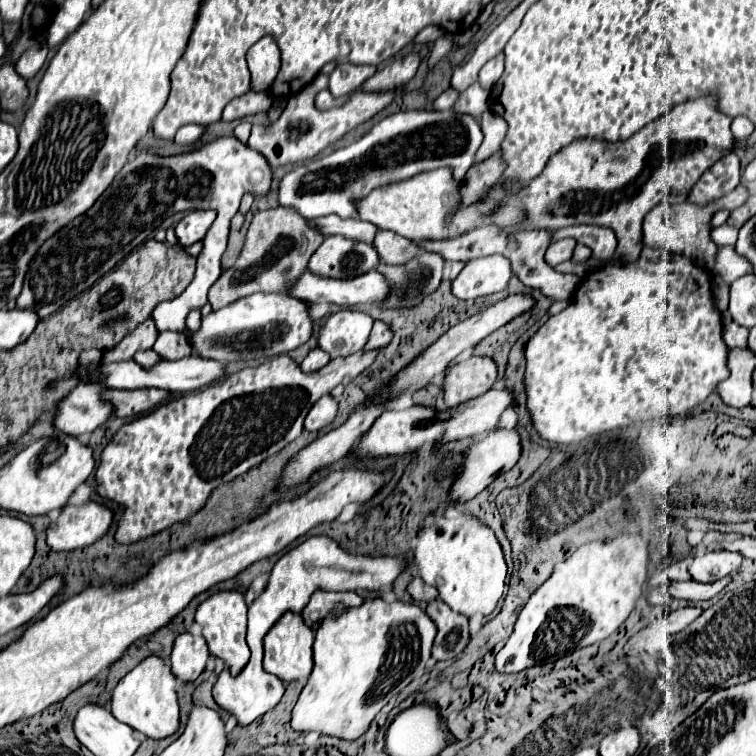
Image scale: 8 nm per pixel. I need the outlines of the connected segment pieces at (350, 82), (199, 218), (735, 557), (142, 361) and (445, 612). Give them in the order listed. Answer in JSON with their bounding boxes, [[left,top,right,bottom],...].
[[330,63,376,97],[176,211,216,245],[690,549,744,583],[134,351,162,367],[426,599,470,661]]

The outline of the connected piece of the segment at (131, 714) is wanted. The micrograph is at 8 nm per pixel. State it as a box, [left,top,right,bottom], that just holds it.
[112,655,180,739]

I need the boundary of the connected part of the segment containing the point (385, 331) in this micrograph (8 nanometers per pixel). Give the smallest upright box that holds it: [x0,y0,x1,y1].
[364,321,394,349]

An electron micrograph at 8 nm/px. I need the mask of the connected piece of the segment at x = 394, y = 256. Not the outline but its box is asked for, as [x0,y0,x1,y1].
[374,229,424,265]

